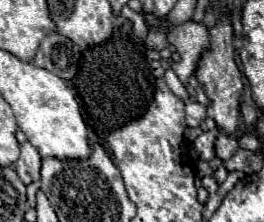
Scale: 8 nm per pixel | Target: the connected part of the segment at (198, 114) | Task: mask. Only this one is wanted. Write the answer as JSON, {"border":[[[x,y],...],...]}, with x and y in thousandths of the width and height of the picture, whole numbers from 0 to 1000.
{"border":[[[708,455],[701,464],[701,509],[708,509],[708,563],[716,572],[754,572],[761,545],[777,536],[777,482],[746,455]]]}

